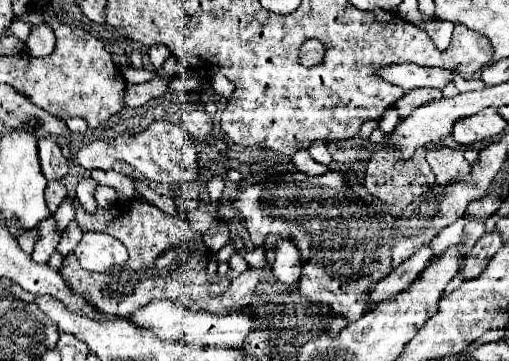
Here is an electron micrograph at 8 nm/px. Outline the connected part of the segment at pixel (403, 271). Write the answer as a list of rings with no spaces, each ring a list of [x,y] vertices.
[[[430,243],[422,246],[419,251],[410,256],[406,262],[396,266],[382,282],[378,282],[374,286],[374,290],[370,292],[370,308],[374,308],[374,304],[392,298],[394,294],[398,294],[398,290],[402,290],[404,286],[408,286],[408,282],[412,282],[419,273],[424,269],[426,264],[433,256]]]

